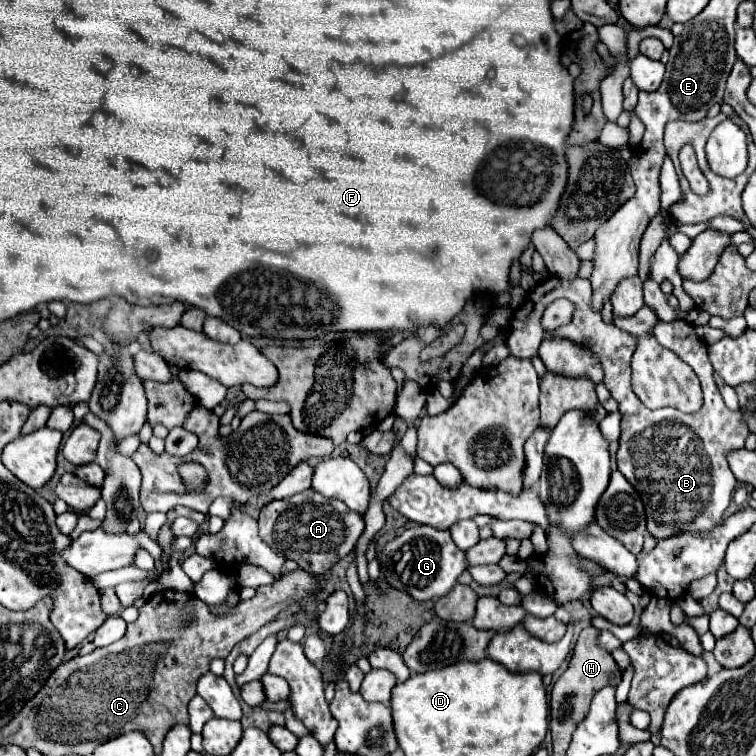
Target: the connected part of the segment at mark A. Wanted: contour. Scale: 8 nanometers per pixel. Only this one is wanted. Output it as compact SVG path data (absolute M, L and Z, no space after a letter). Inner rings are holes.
M307 489L293 497L271 501L259 515L259 537L279 555L293 559L299 567L313 575L327 573L339 559L349 555L365 529L359 513L347 509L337 499L327 499L321 493Z

